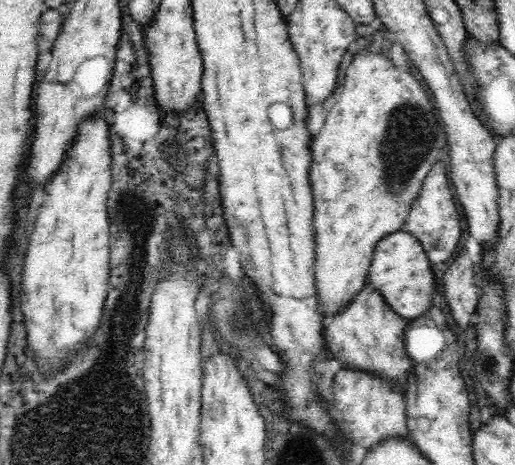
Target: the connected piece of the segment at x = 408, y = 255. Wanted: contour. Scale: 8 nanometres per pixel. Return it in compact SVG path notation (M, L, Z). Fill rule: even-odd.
M396 231L389 237L381 239L375 257L371 263L369 277L371 285L379 291L380 295L385 297L389 307L393 308L403 319L415 321L421 315L429 312L431 305L435 304L434 298L437 296L435 291L435 275L431 271L429 257L425 255L421 243L417 241L411 233L405 231Z

